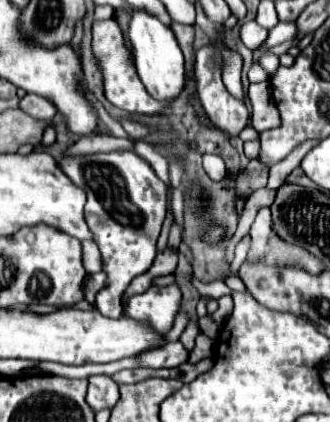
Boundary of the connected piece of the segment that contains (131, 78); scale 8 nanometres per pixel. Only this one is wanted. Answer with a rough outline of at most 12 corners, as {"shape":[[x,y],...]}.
{"shape":[[113,19],[93,23],[93,53],[105,97],[129,113],[153,115],[151,99]]}

